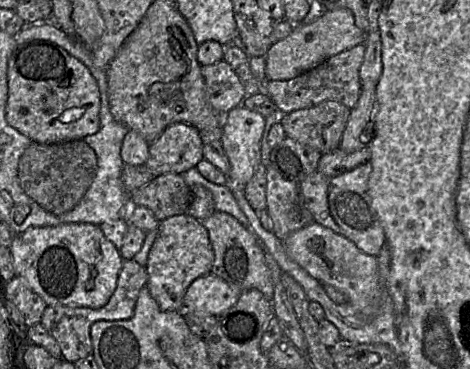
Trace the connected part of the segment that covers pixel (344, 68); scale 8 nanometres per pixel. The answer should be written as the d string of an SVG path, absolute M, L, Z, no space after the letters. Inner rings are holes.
M358 44L330 57L319 66L289 80L266 81L266 94L275 103L280 114L316 106L324 101L340 102L352 109L361 93L360 67L364 60L365 44Z

